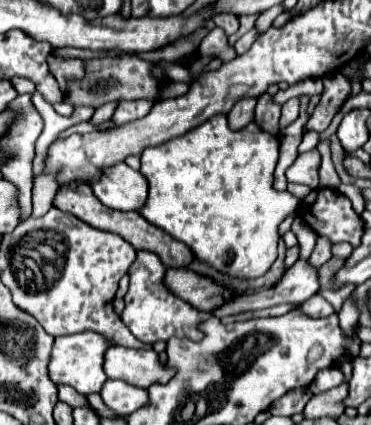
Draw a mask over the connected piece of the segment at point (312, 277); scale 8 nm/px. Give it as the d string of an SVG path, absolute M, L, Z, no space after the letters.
M296 260L296 264L284 274L280 284L272 286L270 290L236 296L236 298L224 302L224 306L210 310L210 314L216 318L224 318L224 316L240 314L240 312L248 312L248 310L270 308L270 306L276 306L282 302L302 304L310 296L314 296L318 292L318 288L320 288L318 270L314 266L310 266L306 260Z

